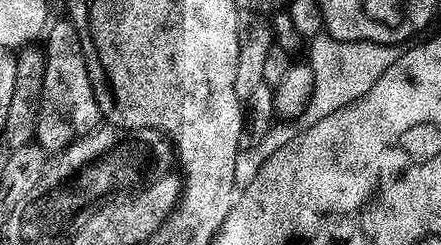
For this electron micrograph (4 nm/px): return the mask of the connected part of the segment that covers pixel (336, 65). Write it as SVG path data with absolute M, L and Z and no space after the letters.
M326 32L309 41L310 52L306 58L311 71L314 72L314 92L311 93L310 103L306 111L298 119L280 120L273 123L267 130L266 136L248 149L241 149L235 156L234 180L237 189L248 187L257 176L262 164L278 152L283 145L290 143L301 134L306 127L313 127L318 121L326 119L331 113L340 111L360 99L382 76L382 72L390 68L398 60L401 49L391 43L372 41L342 41L334 40Z

